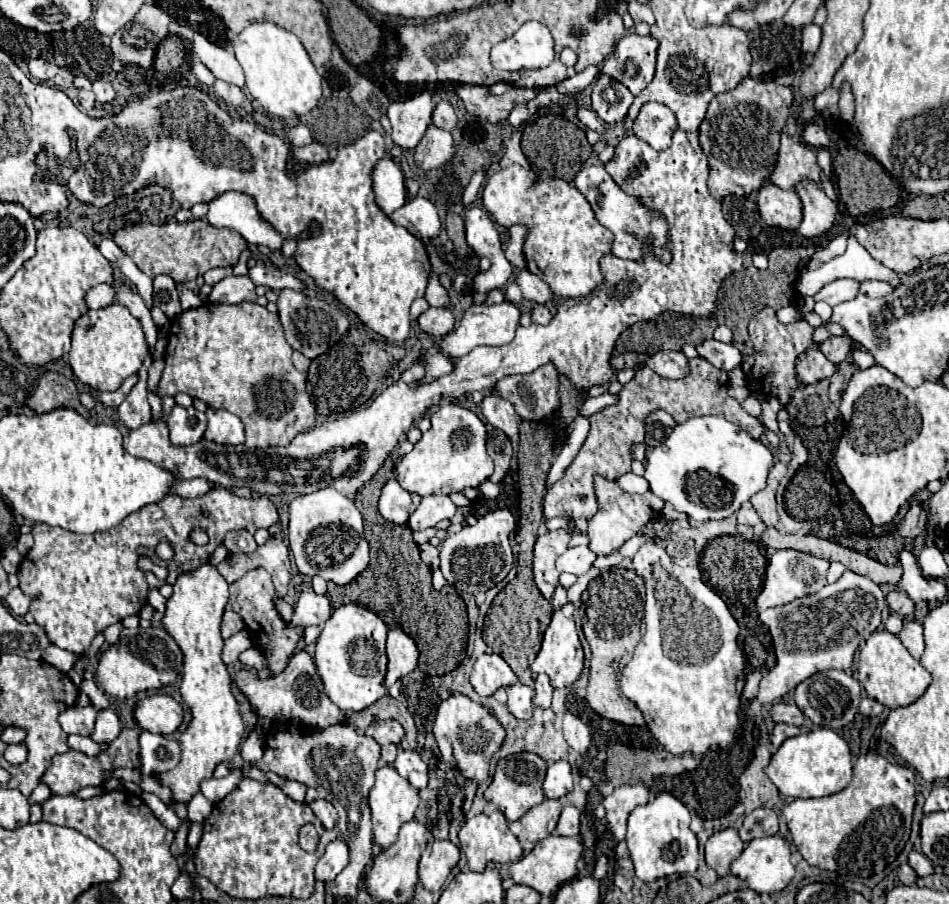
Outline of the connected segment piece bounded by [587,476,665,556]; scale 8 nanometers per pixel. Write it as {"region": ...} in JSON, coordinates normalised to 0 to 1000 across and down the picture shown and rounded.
{"region":[[[633,527],[627,529],[627,542],[631,551],[631,564],[629,569],[621,575],[621,606],[631,615],[631,613],[648,613],[669,588],[673,588],[684,575],[692,573],[701,560],[697,551],[692,551],[686,542],[680,546],[663,546],[652,540],[650,533],[638,531]]]}

